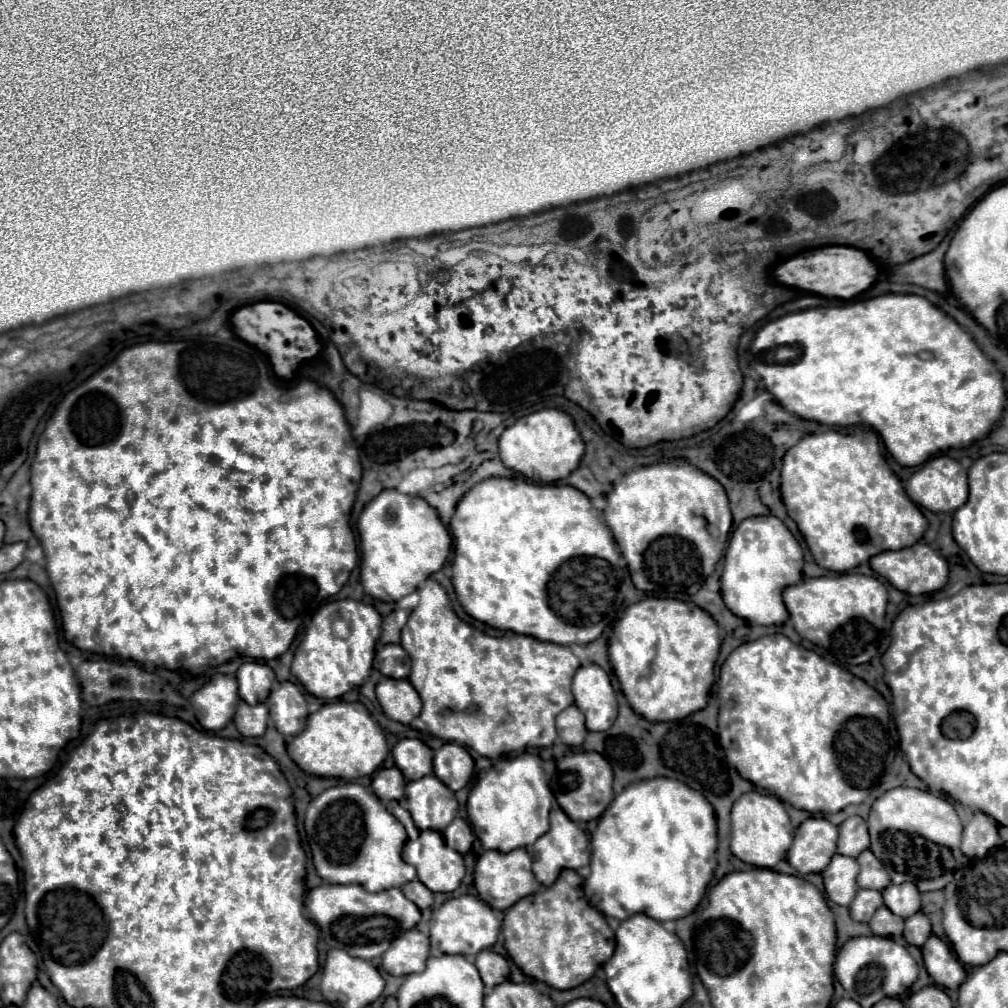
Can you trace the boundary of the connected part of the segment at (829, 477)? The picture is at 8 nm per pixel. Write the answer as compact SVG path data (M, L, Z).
M856 428L854 432L830 430L804 436L784 454L780 490L788 516L798 524L814 560L826 570L848 572L858 564L868 562L878 552L916 544L928 528L928 520L906 496L900 480L880 454L878 436L864 428Z

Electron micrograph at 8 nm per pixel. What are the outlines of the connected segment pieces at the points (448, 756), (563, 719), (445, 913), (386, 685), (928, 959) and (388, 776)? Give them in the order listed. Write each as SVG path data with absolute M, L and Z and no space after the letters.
M446 742L434 754L434 774L454 792L470 782L472 772L474 772L474 760L468 754L468 750L460 744Z
M568 706L556 718L558 738L568 746L580 746L588 734L584 726L584 716L576 706Z
M466 894L460 898L446 900L438 910L432 912L430 920L430 944L440 954L464 954L476 956L478 952L492 948L498 940L502 922L498 915L503 912L490 908L482 898Z
M384 678L376 686L376 696L384 714L402 724L410 724L422 710L422 700L408 680Z
M932 934L928 938L928 942L922 946L922 956L924 966L936 984L948 990L958 990L960 984L966 980L966 970L952 954L948 944L942 942L938 936Z
M380 768L372 780L372 790L382 802L402 800L404 786L406 778L402 776L402 772L398 772L398 768Z

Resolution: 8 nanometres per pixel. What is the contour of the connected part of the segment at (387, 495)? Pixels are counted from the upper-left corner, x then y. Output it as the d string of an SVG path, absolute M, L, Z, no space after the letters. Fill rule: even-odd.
M382 490L374 500L366 504L358 520L360 534L360 580L364 592L382 602L398 602L406 594L414 592L420 582L424 582L430 574L438 572L450 555L452 540L446 526L440 522L438 512L420 496L408 496L398 490Z

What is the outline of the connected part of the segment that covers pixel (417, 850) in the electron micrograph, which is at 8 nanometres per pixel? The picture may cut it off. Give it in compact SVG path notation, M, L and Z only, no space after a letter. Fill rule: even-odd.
M434 830L420 832L418 840L408 840L404 846L402 858L418 870L420 882L426 884L432 892L452 892L460 886L460 882L464 878L464 858L458 852L454 852L452 848L448 848L442 834L434 832Z

